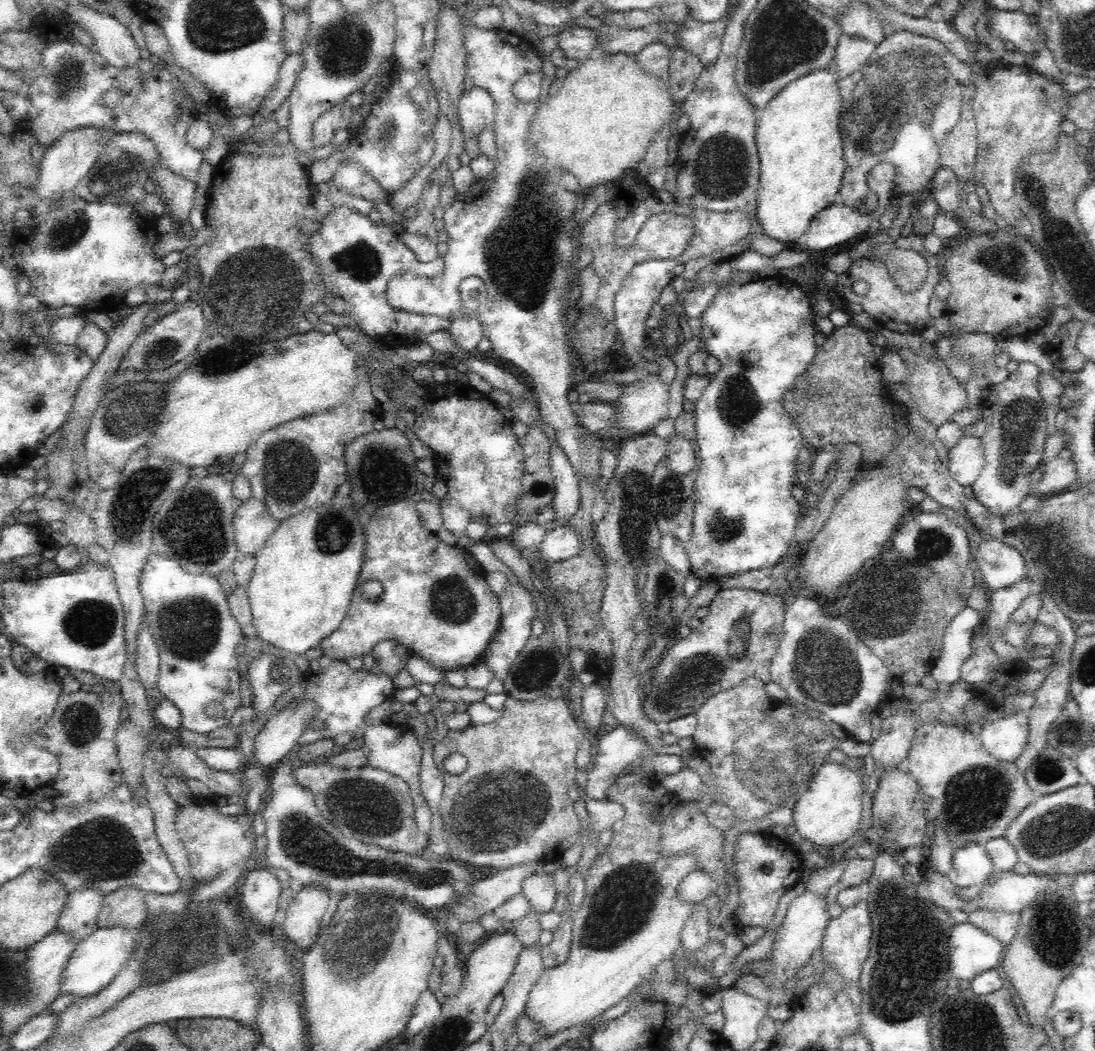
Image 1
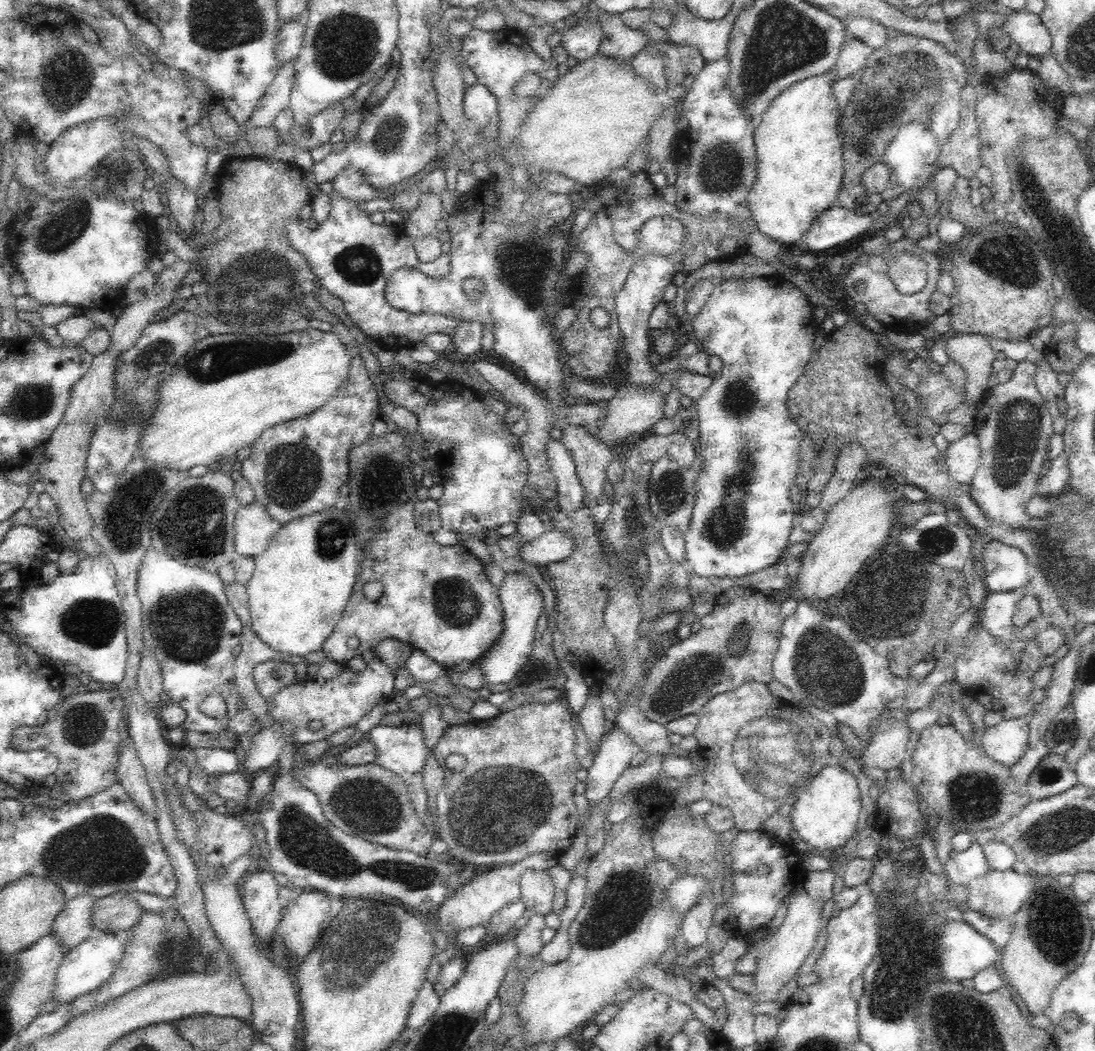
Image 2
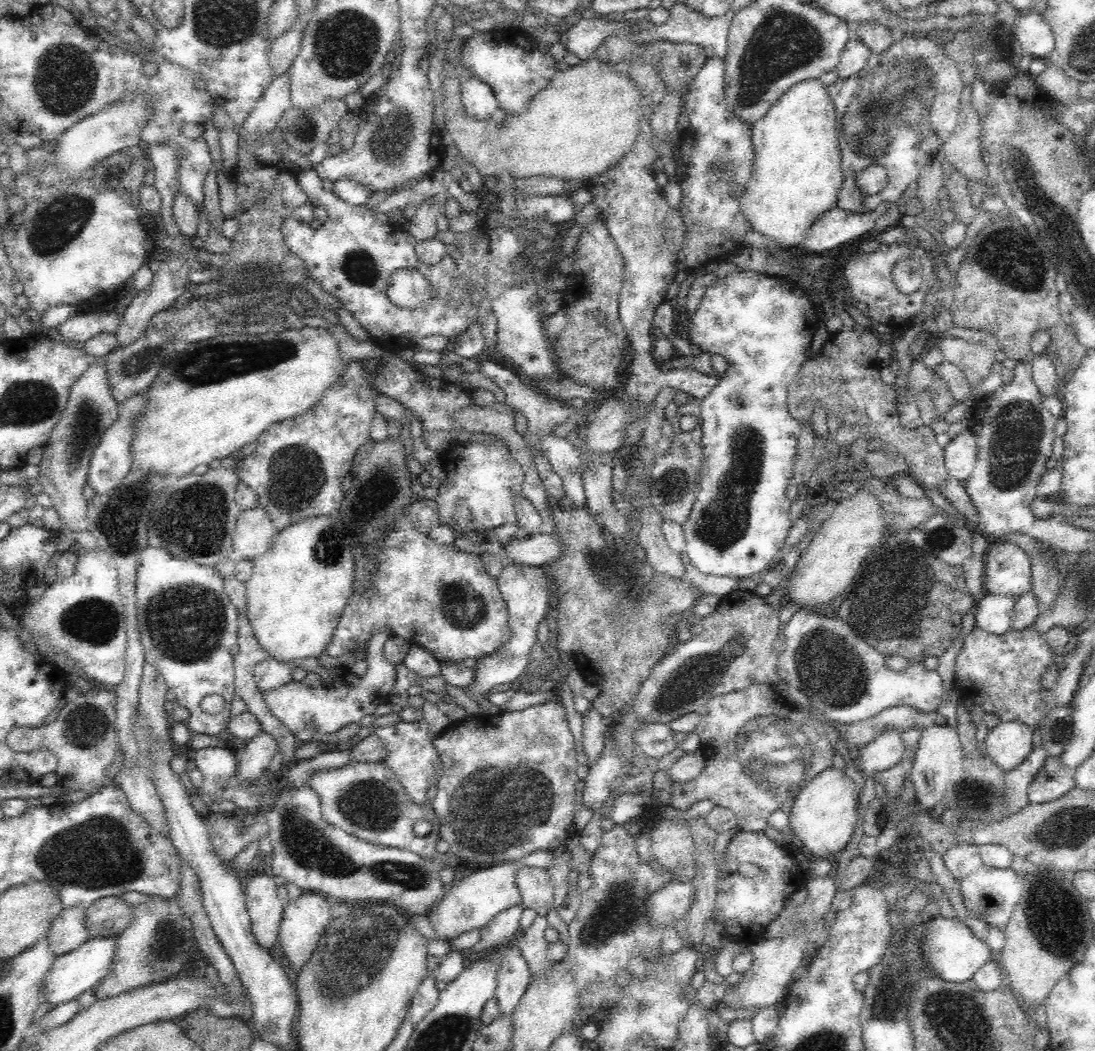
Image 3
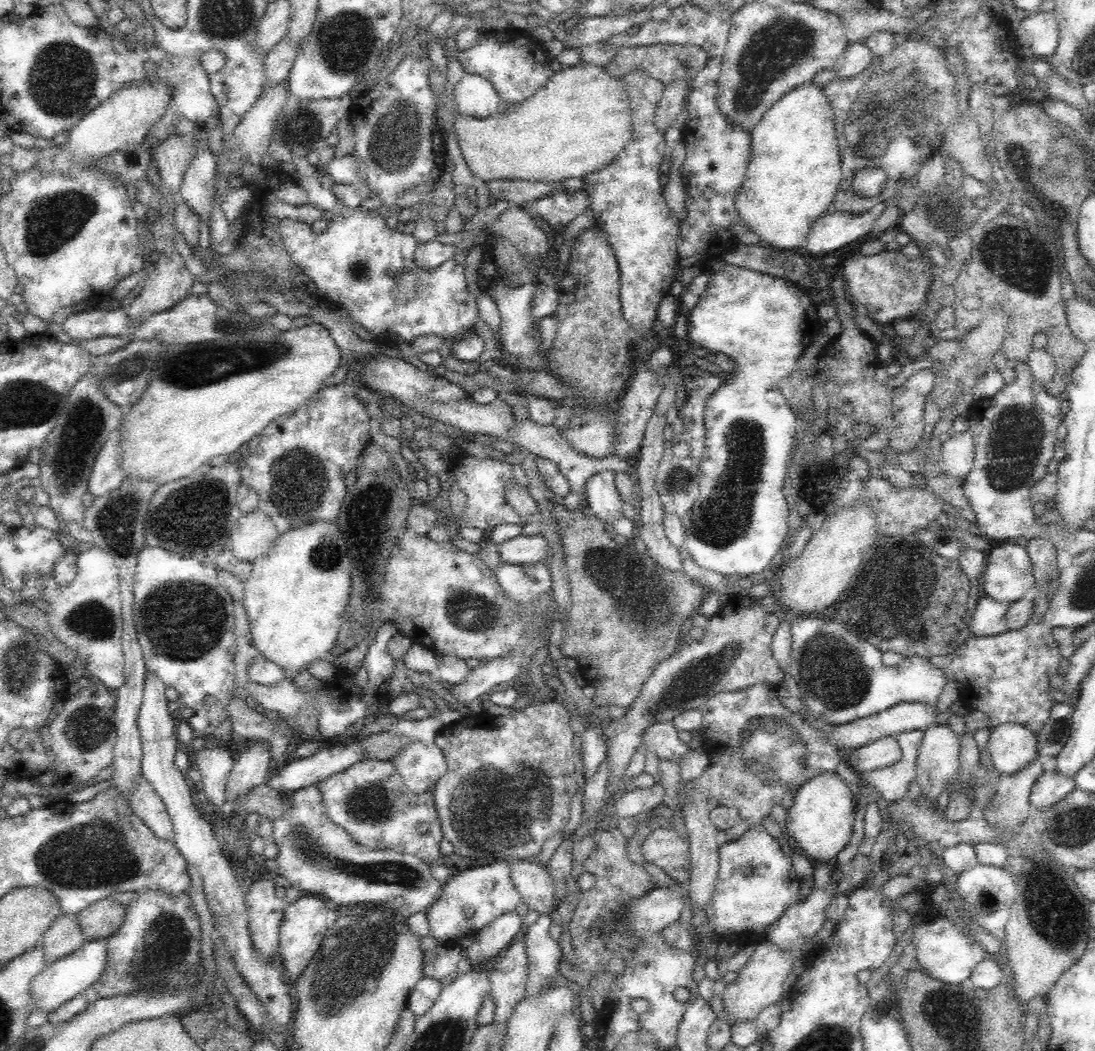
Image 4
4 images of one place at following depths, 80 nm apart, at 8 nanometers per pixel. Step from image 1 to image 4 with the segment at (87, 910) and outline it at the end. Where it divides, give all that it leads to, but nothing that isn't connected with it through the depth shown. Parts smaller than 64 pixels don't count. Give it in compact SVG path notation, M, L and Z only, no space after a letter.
M63 914L42 935L40 946L48 962L55 961L81 949L87 943L76 915Z

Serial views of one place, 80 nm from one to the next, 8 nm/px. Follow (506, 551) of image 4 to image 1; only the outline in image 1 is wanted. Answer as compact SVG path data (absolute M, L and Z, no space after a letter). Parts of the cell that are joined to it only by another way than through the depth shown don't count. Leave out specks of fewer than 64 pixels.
M558 524L553 530L545 531L542 542L536 550L537 560L546 564L554 561L568 560L578 554L580 548L578 533L570 525Z

